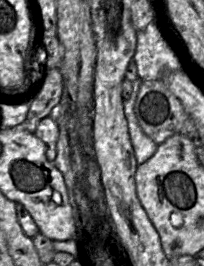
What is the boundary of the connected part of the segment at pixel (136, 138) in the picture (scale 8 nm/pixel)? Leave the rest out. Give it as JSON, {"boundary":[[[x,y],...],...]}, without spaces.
{"boundary":[[[137,77],[132,82],[131,96],[129,99],[125,99],[123,104],[124,115],[128,124],[128,132],[138,165],[149,160],[158,148],[158,144],[148,137],[140,127],[134,111],[135,101],[142,81],[141,78]]]}

